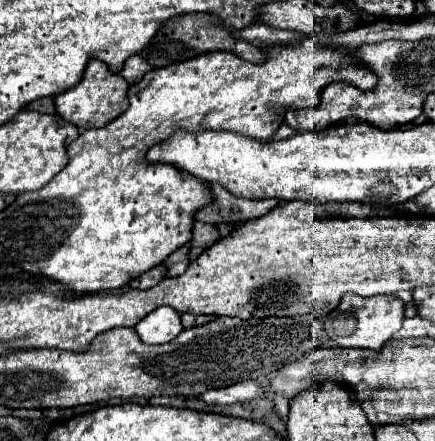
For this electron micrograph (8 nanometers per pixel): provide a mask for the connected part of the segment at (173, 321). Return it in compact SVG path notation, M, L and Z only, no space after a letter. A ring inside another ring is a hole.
M170 306L156 308L146 318L142 318L134 330L144 344L168 344L182 332L180 314Z

